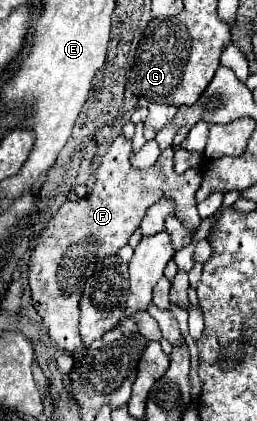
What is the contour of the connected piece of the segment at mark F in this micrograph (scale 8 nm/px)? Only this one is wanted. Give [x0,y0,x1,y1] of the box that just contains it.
[29,136,201,354]

